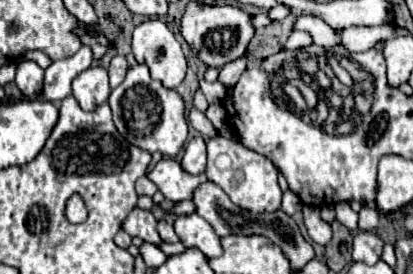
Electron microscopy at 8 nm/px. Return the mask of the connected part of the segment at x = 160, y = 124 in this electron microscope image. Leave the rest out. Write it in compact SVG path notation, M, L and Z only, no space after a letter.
M136 65L128 69L126 79L116 89L112 89L108 103L112 107L114 125L118 133L132 145L148 153L160 151L168 157L176 157L184 147L184 141L188 137L184 103L176 91L170 91L160 81L154 81L146 65Z

